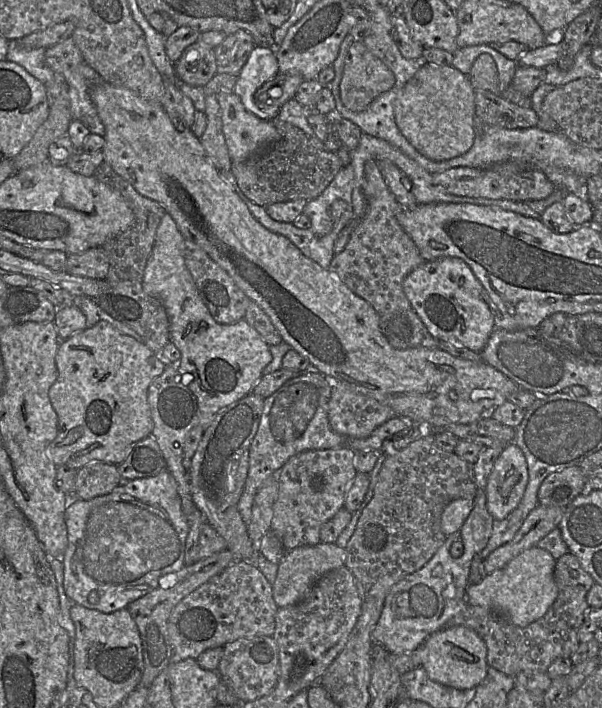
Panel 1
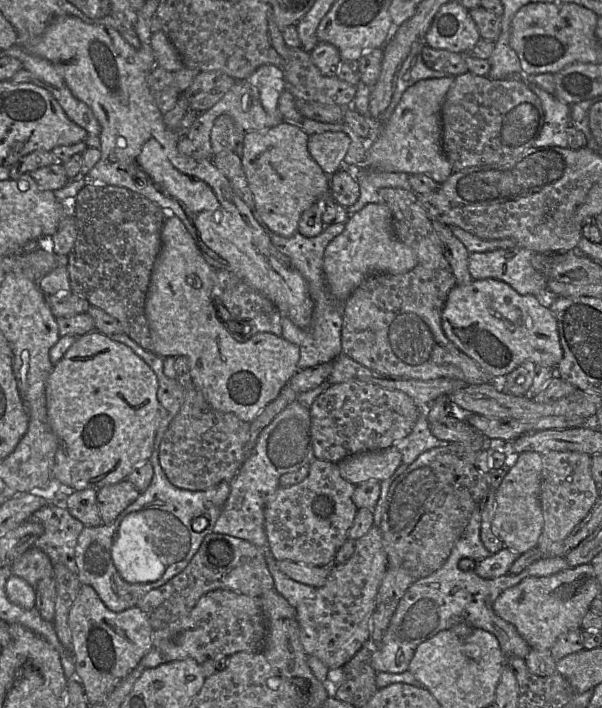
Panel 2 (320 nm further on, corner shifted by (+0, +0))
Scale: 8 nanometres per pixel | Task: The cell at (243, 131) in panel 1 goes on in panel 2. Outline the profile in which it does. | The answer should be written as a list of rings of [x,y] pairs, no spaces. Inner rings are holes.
[[[283,120],[277,126],[269,129],[245,132],[242,142],[241,163],[253,195],[255,209],[267,227],[283,237],[290,237],[296,233],[301,215],[317,201],[330,196],[330,176],[310,155],[308,138],[309,135],[298,125]]]

